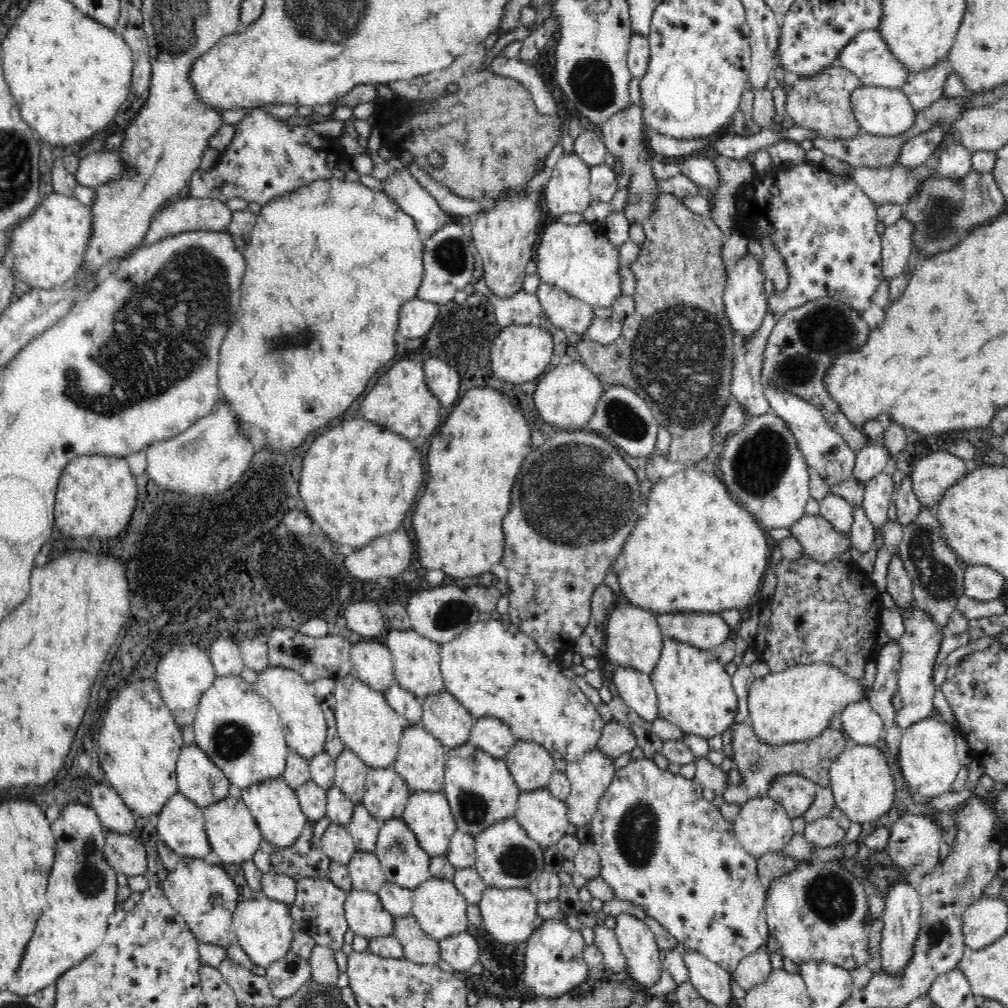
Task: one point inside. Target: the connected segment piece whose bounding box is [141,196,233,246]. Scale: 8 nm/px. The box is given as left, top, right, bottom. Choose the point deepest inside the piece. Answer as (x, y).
(190, 214)

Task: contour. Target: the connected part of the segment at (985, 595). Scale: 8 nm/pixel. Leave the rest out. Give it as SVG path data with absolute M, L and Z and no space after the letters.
M968 565L964 574L964 594L976 601L1004 596L1006 579L986 565Z

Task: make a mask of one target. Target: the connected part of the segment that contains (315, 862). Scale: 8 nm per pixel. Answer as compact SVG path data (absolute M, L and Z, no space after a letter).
M322 818L320 822L308 821L300 838L294 842L294 845L281 849L268 842L262 842L260 848L254 854L254 865L264 873L276 873L290 876L294 881L306 878L327 879L329 877L329 865L331 861L321 850L322 836L330 826L330 818Z

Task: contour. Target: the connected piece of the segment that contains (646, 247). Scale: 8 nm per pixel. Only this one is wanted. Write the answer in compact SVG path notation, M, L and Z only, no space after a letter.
M666 193L657 198L655 212L648 220L642 223L642 229L646 233L646 240L644 240L644 244L640 244L640 250L635 260L629 263L636 282L635 292L633 294L635 310L629 317L623 319L622 335L612 345L600 345L589 340L587 336L581 336L582 338L577 342L577 346L575 347L574 355L604 385L631 388L642 398L642 401L646 401L646 405L650 407L650 411L652 411L657 424L664 426L671 434L670 446L667 451L667 459L670 462L696 465L700 460L708 458L708 453L712 450L712 442L714 442L714 437L712 437L714 426L718 424L718 418L722 416L726 406L728 406L730 400L733 398L730 390L730 380L732 380L733 375L733 357L736 350L736 341L728 317L724 313L724 301L722 300L727 282L726 265L724 265L724 259L722 259L722 230L709 217L694 213L688 209L684 205L682 197L678 198L674 193Z

